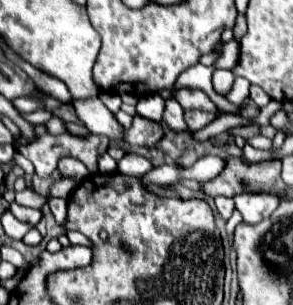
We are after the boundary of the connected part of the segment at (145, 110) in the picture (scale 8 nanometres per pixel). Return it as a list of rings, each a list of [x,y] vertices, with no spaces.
[[[143,95],[137,103],[137,115],[149,119],[149,121],[155,121],[159,123],[161,117],[163,117],[163,109],[165,109],[165,101],[159,97],[159,95]]]

